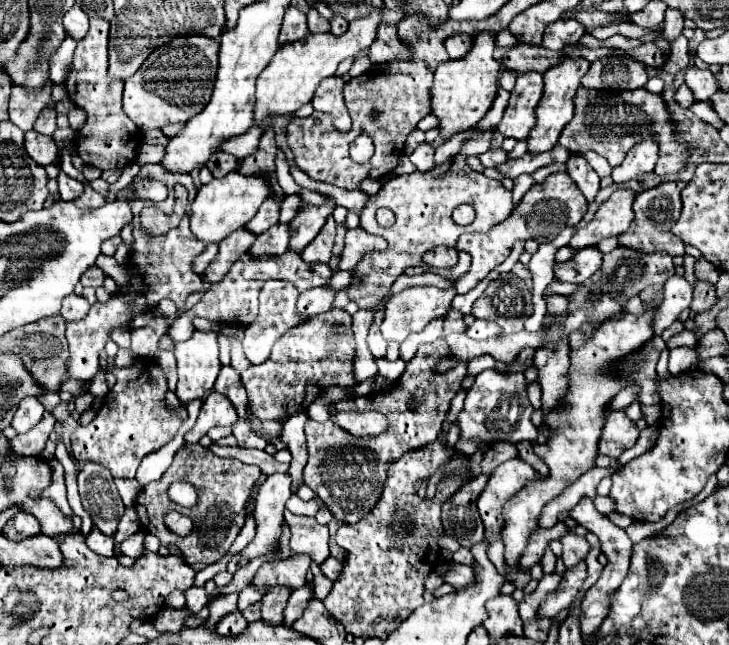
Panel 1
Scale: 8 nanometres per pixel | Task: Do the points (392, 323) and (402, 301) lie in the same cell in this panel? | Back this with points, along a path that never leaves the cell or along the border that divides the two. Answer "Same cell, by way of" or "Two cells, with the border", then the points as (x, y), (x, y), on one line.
Same cell, by way of (394, 312)

